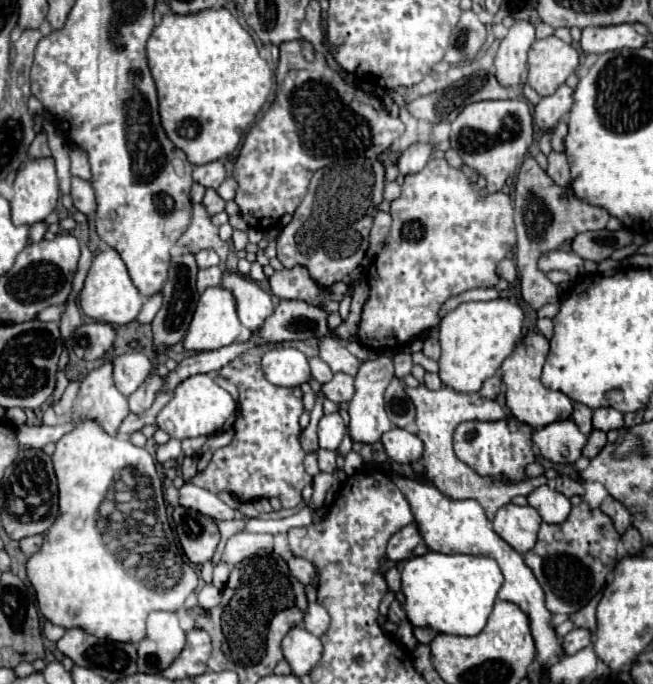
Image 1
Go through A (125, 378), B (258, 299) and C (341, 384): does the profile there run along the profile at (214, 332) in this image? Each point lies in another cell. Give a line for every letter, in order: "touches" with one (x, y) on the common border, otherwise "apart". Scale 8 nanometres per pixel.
A: apart
B: touches (234, 302)
C: apart

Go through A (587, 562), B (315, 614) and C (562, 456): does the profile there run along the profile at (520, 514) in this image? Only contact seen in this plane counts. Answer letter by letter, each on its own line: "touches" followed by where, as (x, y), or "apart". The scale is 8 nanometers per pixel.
A: touches (536, 540)
B: apart
C: apart

